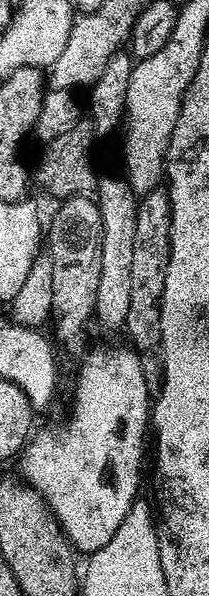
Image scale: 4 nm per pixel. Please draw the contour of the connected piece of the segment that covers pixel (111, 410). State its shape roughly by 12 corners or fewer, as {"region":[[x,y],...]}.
{"region":[[134,349],[93,355],[18,459],[67,541],[113,540],[153,405]]}

